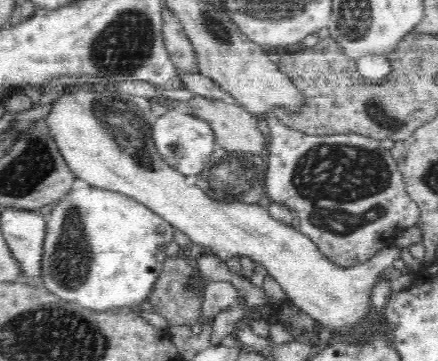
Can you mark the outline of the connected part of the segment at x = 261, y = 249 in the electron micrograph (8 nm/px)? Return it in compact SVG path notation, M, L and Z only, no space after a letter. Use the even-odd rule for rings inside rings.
M113 76L92 77L91 83L102 84L103 89L97 91L97 93L93 93L93 91L85 91L85 93L83 93L83 91L77 91L77 93L73 93L73 95L65 95L65 97L61 97L61 99L56 99L53 101L54 104L52 105L50 112L44 119L46 127L49 128L49 135L53 138L54 143L57 144L61 155L65 158L65 161L67 162L70 171L73 172L73 176L75 176L75 178L85 180L88 183L87 185L93 188L101 188L109 190L110 192L119 192L132 197L133 200L139 201L142 205L145 205L148 209L151 209L151 211L154 211L157 215L163 217L163 219L173 225L175 229L186 233L194 246L199 249L211 248L213 254L225 261L227 261L227 259L231 259L231 257L244 255L247 255L247 259L251 259L253 262L259 261L259 263L267 269L268 273L279 282L283 291L286 293L288 300L303 312L314 317L317 323L323 325L325 329L328 329L332 333L337 333L338 336L343 336L345 334L345 329L349 329L350 326L357 325L357 323L361 321L367 313L369 313L369 309L373 307L371 303L371 291L373 291L373 287L375 287L377 283L377 277L383 269L391 267L395 258L401 257L402 247L395 247L395 245L388 246L385 249L381 249L379 253L376 253L369 261L367 261L367 263L355 264L350 268L342 268L341 266L337 266L335 263L330 263L329 259L326 259L326 257L318 251L317 245L311 241L311 238L309 238L307 234L301 232L301 230L298 231L295 227L291 226L291 224L285 224L285 222L275 219L275 217L271 215L271 212L267 210L267 207L264 207L262 203L249 204L248 202L239 201L219 202L218 200L213 200L209 197L199 186L187 185L187 183L185 183L185 176L176 169L173 169L169 164L165 163L165 161L162 160L160 153L157 151L157 148L154 146L154 141L152 140L152 122L154 122L157 117L151 113L151 105L153 101L146 97L139 97L114 91L112 88L117 81Z

